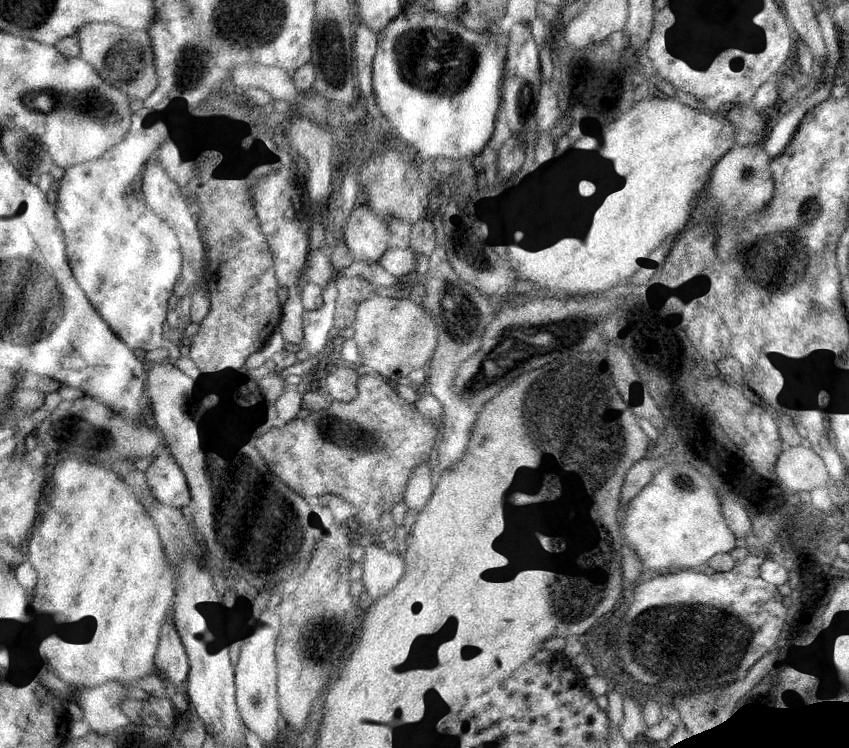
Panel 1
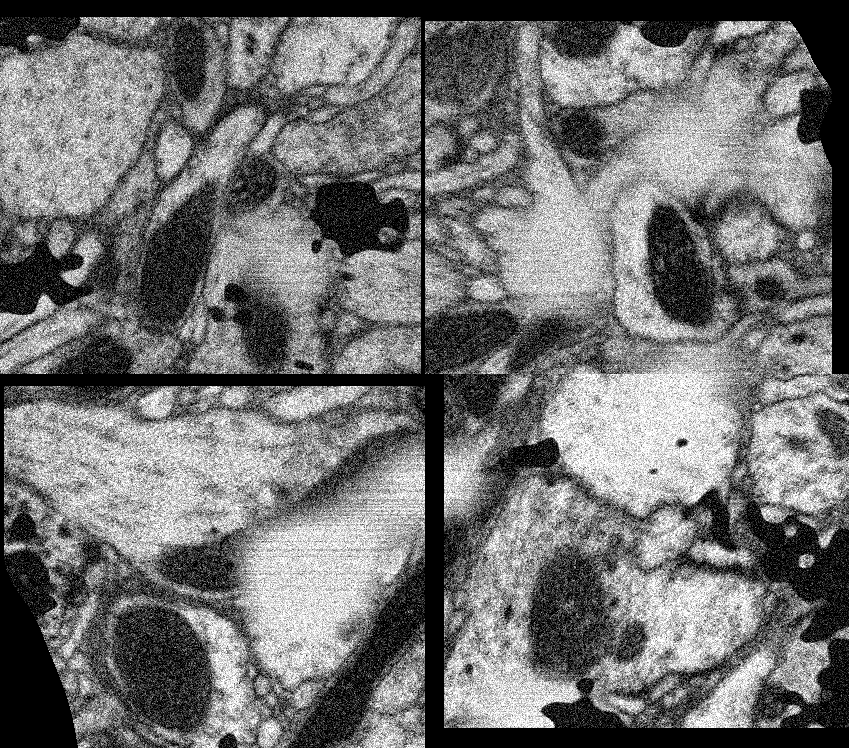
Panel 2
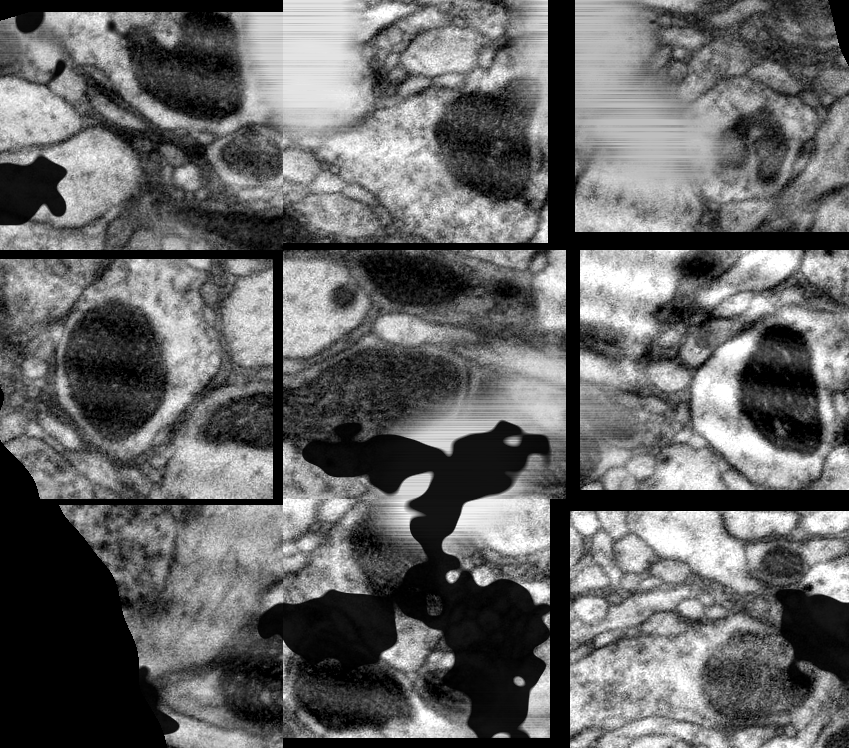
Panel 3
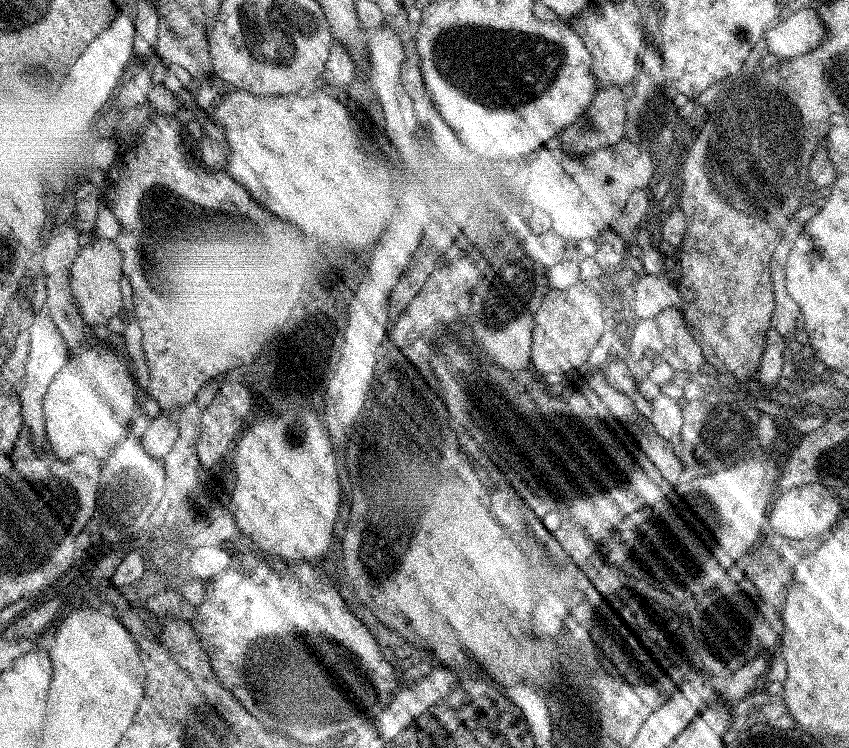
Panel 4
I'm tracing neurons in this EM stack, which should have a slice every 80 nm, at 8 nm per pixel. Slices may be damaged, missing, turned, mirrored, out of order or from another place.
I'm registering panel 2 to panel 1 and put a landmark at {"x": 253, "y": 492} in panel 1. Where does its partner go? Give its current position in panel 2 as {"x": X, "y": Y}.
{"x": 192, "y": 243}

